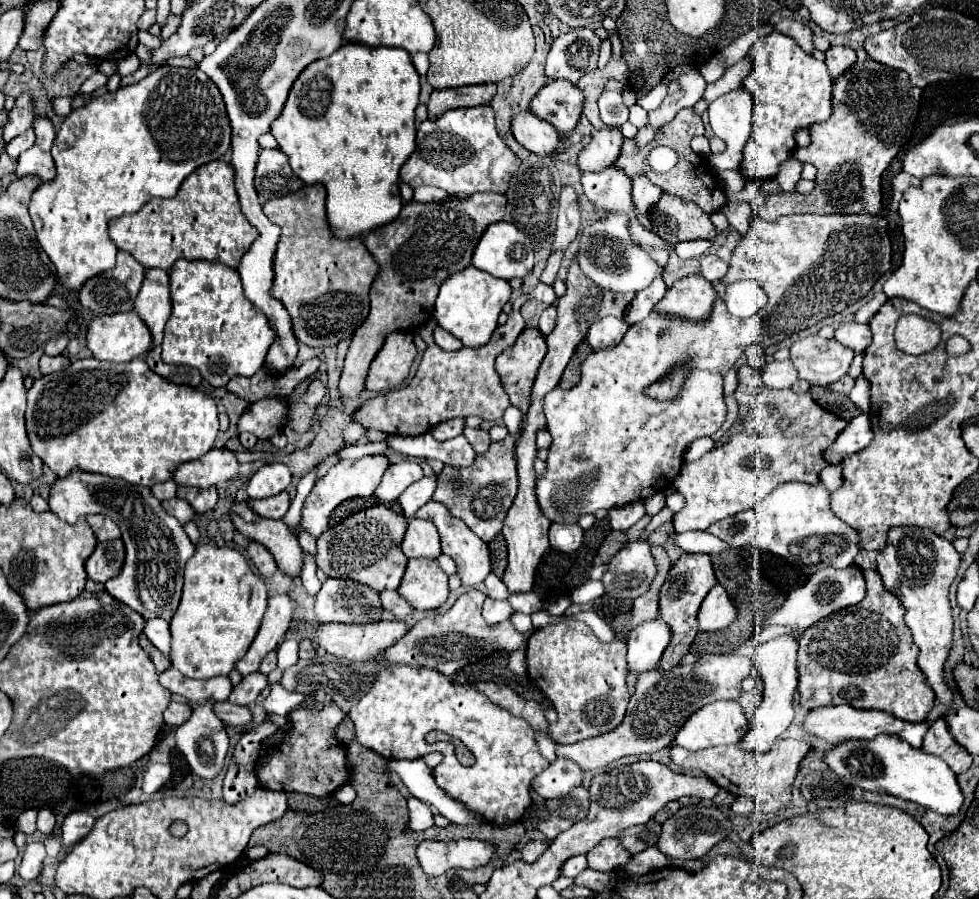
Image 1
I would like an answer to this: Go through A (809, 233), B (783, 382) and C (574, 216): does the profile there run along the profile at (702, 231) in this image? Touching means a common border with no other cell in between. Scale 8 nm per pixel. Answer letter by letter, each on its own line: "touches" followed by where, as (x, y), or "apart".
A: apart
B: apart
C: apart

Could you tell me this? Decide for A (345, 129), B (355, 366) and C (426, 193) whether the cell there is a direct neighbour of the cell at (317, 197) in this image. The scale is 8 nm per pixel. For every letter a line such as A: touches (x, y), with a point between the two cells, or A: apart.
A: touches (326, 212)
B: touches (371, 284)
C: apart

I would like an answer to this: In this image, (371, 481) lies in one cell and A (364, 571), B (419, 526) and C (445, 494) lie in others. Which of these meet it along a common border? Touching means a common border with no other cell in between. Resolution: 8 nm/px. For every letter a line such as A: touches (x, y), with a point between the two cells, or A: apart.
A: touches (324, 531)
B: apart
C: apart

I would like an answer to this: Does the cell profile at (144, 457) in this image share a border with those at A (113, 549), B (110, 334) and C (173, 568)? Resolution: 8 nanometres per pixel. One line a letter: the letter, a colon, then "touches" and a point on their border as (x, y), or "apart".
A: apart
B: touches (114, 361)
C: touches (105, 475)

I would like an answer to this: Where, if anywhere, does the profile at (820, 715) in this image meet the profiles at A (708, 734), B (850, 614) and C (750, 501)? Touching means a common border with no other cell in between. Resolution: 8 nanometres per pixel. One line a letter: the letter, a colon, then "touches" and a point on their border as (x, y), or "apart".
A: apart
B: touches (886, 712)
C: apart

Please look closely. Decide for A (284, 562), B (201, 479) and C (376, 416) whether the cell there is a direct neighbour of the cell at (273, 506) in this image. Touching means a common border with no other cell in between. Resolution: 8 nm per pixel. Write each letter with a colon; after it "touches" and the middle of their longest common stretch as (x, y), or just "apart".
A: touches (259, 514)
B: apart
C: apart

